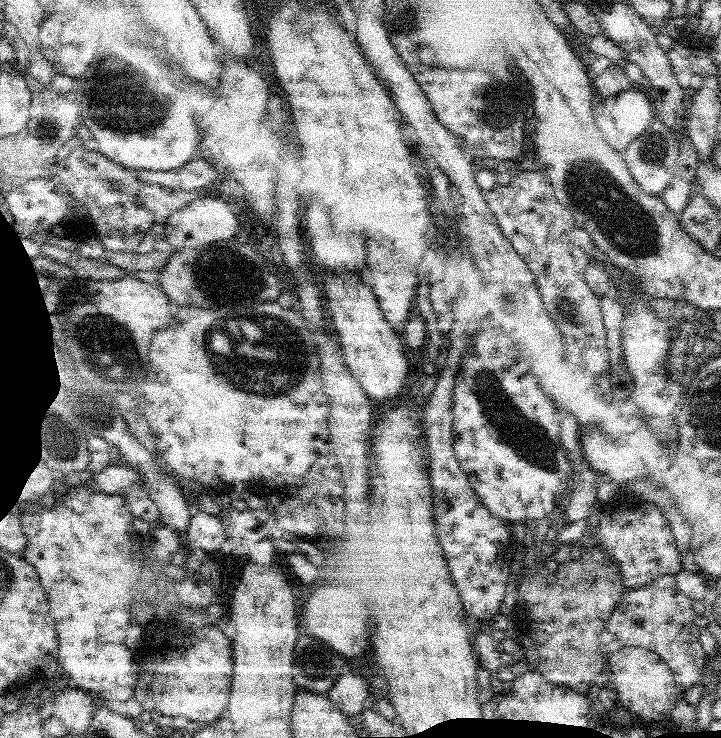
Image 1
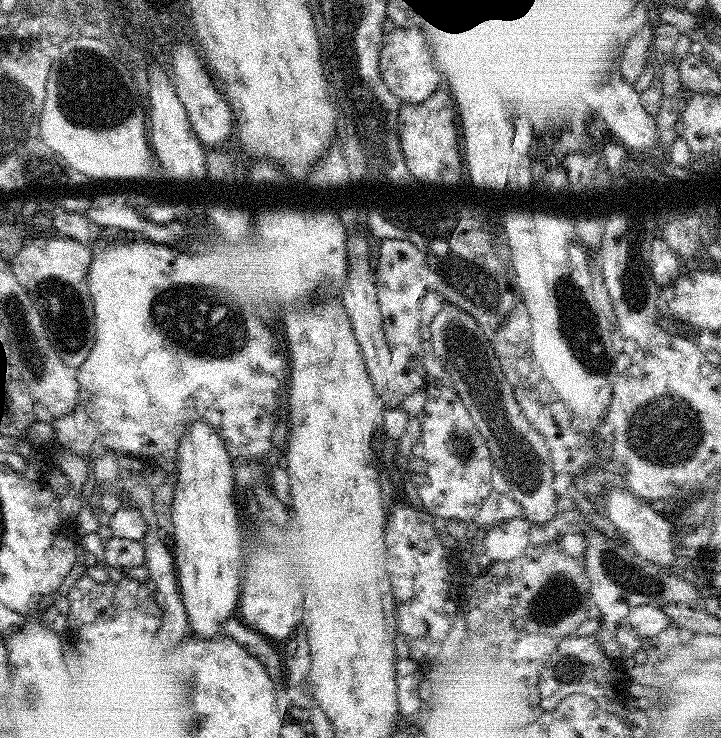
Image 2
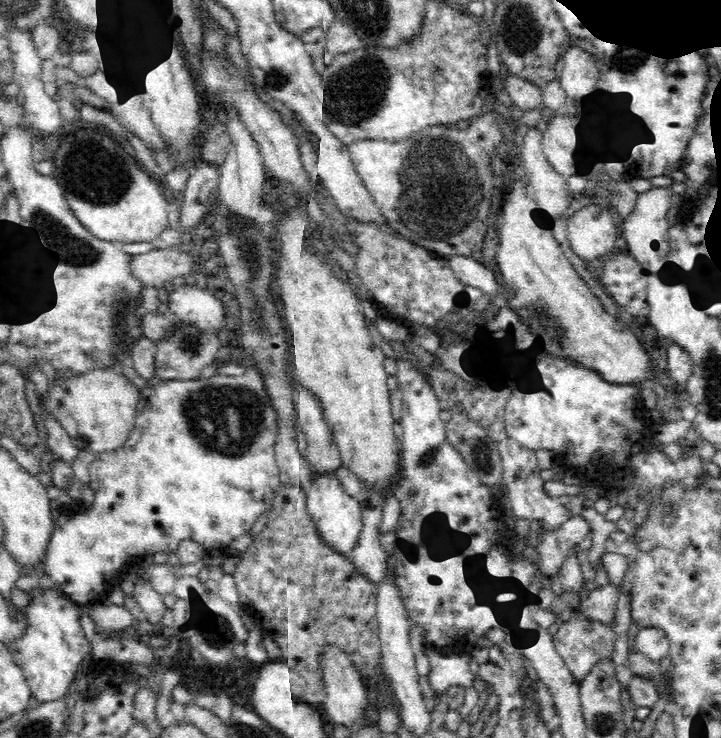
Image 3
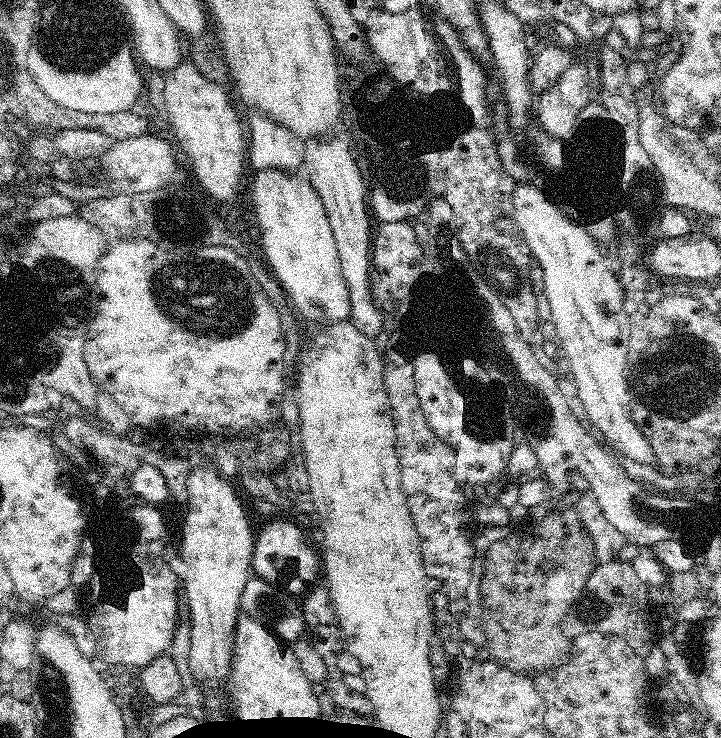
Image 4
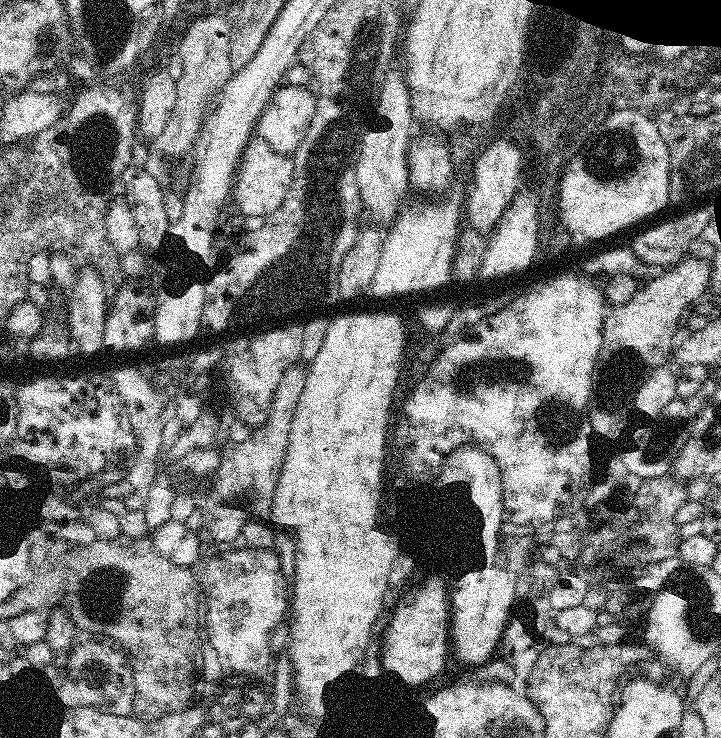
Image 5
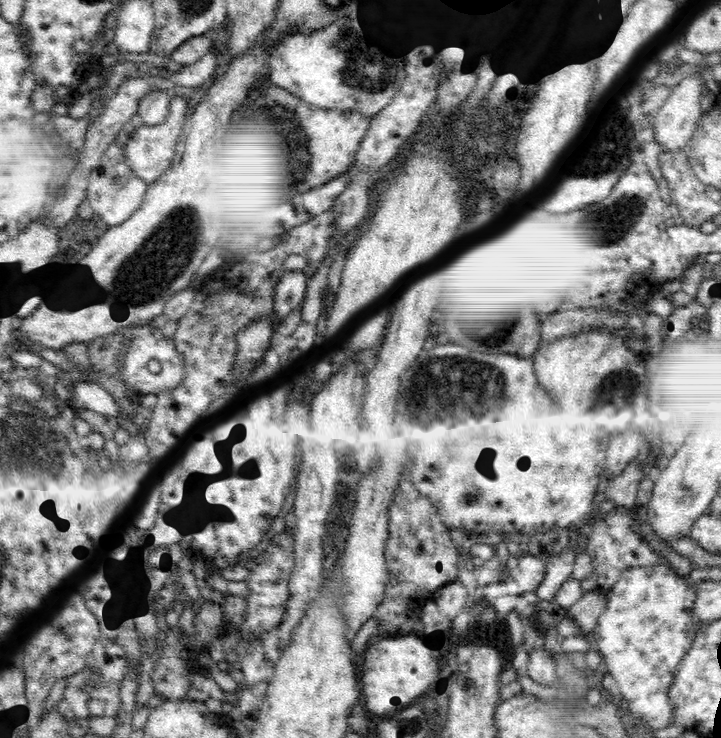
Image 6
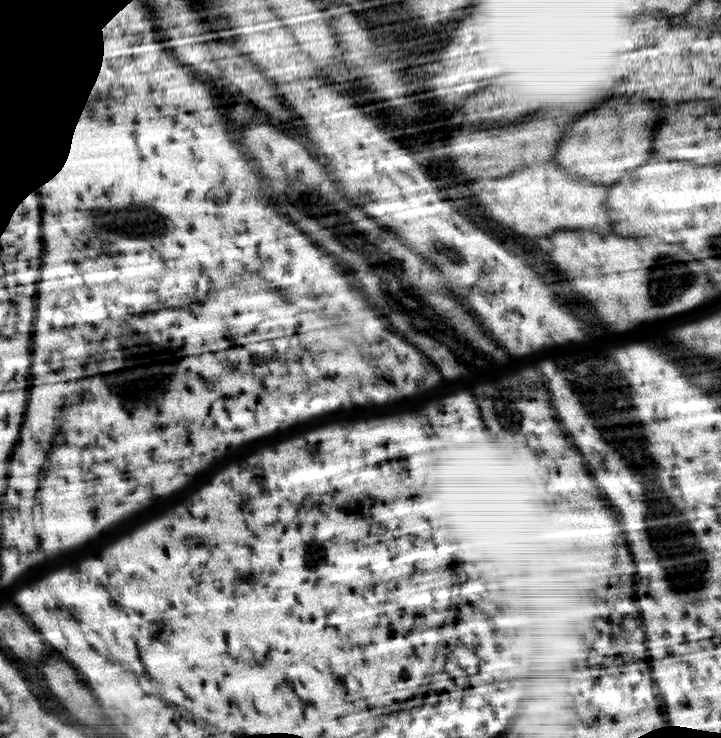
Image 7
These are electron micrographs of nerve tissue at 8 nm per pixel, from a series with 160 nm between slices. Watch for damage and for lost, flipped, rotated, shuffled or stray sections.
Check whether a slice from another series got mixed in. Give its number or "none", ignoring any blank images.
7

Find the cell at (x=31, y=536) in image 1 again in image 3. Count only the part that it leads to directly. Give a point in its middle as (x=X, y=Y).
(x=50, y=652)

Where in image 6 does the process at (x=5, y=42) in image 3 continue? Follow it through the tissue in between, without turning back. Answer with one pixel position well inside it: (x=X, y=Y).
(x=717, y=29)

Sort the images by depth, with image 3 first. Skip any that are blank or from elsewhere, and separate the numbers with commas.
3, 6, 1, 4, 2, 5

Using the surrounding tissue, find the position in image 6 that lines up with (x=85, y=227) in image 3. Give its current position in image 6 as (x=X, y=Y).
(x=590, y=208)

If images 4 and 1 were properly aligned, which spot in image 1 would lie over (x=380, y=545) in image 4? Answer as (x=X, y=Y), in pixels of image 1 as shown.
(x=424, y=597)

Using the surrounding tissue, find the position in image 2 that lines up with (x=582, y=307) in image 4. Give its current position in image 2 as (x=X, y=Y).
(x=573, y=351)

